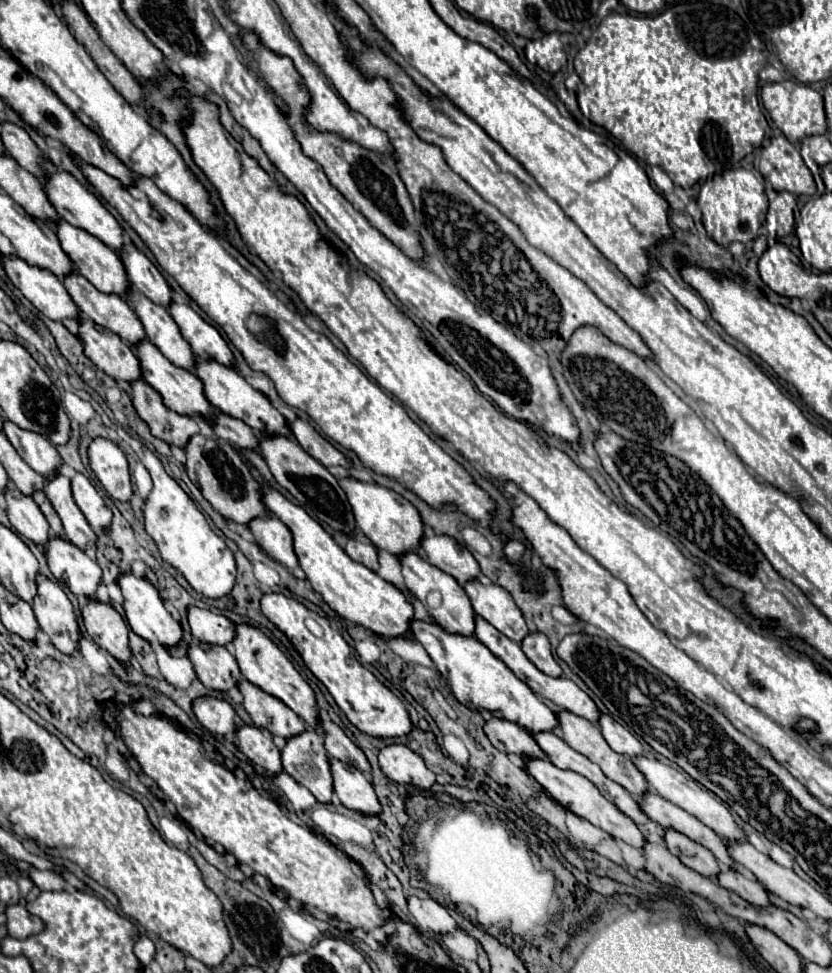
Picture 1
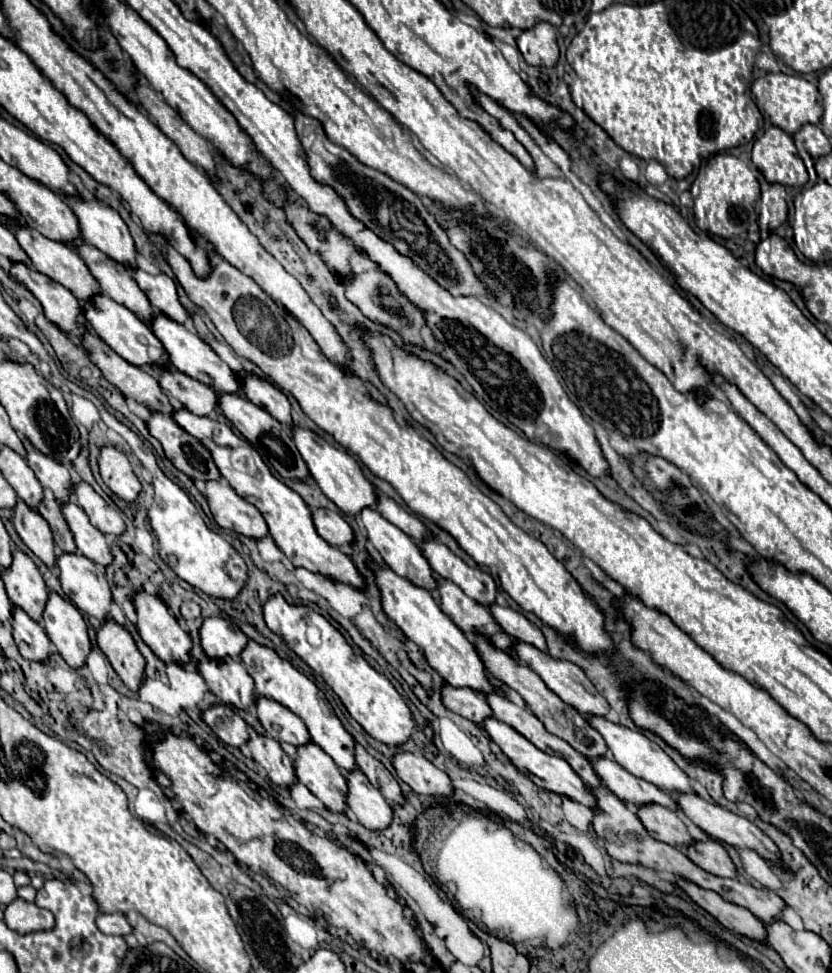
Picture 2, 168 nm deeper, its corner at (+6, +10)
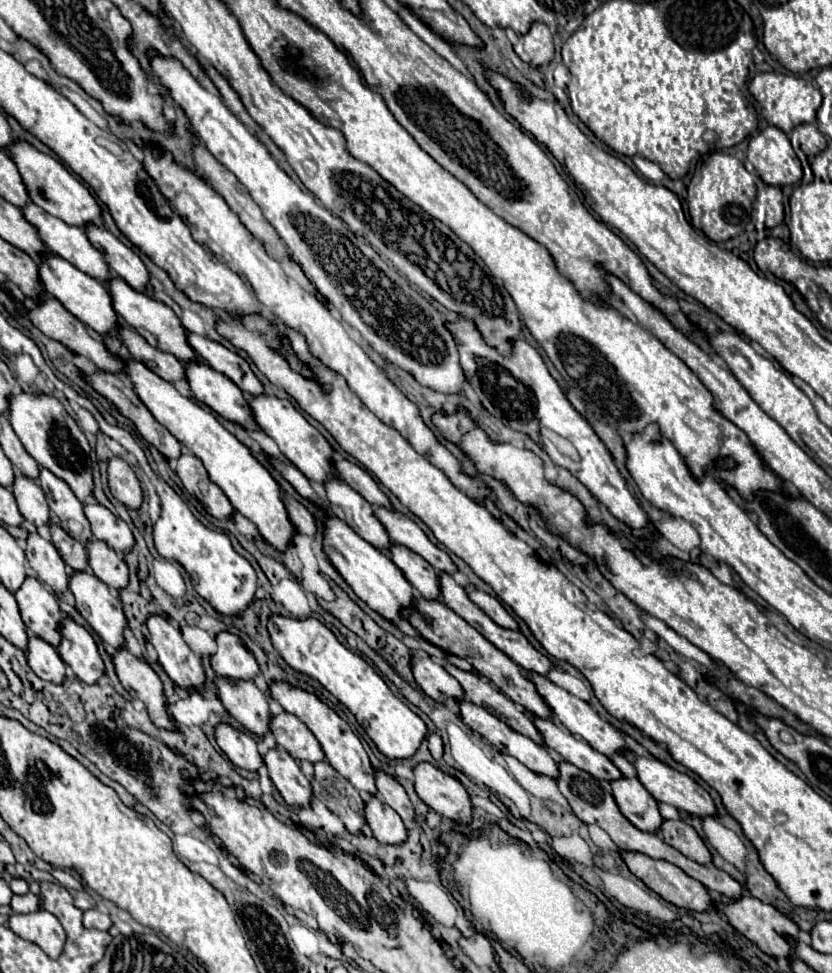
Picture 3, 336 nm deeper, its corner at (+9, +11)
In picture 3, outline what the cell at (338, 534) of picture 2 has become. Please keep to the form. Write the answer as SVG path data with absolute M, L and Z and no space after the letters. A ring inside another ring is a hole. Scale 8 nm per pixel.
M283 496L283 498L285 498L285 508L289 512L289 518L293 520L293 526L297 528L297 532L307 534L307 536L315 536L317 534L315 516L303 504L299 504L295 498L289 498L289 496Z

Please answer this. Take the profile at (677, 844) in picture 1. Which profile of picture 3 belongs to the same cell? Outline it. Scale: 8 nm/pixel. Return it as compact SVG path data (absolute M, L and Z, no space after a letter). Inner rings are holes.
M621 778L611 782L613 796L623 816L643 832L657 834L663 824L657 800L645 790L637 778Z

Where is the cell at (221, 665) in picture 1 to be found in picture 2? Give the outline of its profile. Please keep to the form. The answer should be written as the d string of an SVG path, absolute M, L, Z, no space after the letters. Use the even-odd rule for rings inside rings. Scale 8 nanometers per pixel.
M222 659L222 661L206 661L198 665L200 675L204 677L208 689L226 705L236 709L248 709L256 703L258 693L254 689L254 679L248 675L238 659Z

